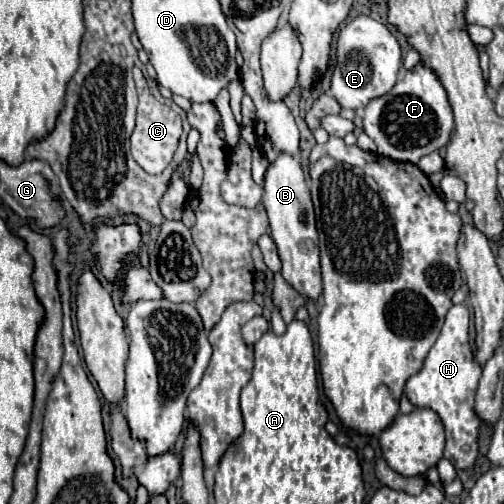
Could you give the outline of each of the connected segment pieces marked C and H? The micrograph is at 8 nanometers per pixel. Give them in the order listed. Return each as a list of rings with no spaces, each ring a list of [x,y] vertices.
[[[134,67],[134,81],[136,81],[136,89],[138,89],[138,115],[136,115],[136,127],[134,133],[130,137],[130,153],[134,157],[134,161],[150,175],[158,175],[162,173],[170,161],[174,159],[176,147],[178,147],[178,139],[182,135],[182,121],[178,117],[176,111],[172,111],[168,105],[156,101],[146,85],[146,79],[142,75],[142,71],[138,67]]]
[[[464,303],[452,305],[438,339],[424,361],[424,367],[406,381],[404,393],[414,407],[432,409],[440,415],[446,429],[444,457],[456,469],[472,469],[478,459],[478,435],[482,429],[482,419],[474,409],[474,395],[480,373],[482,365],[476,363],[470,347],[470,311]]]

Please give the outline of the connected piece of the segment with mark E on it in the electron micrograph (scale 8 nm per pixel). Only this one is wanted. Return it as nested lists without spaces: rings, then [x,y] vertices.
[[[358,15],[346,23],[338,35],[336,67],[332,75],[332,95],[346,109],[364,109],[372,99],[386,95],[394,83],[402,63],[400,45],[388,27],[366,15]]]

